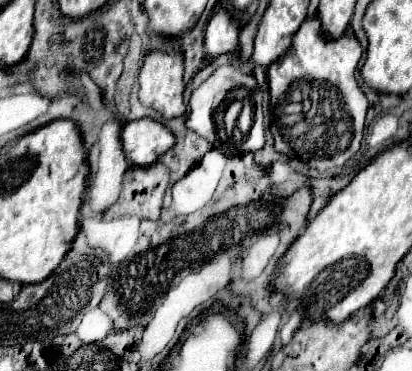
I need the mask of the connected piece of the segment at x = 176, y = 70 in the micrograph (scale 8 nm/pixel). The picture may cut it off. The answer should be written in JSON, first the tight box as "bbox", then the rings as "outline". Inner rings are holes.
{"bbox":[139,52,187,118],"outline":[[[149,52],[145,56],[141,74],[139,74],[139,100],[143,106],[157,110],[163,118],[181,118],[187,108],[183,104],[183,56],[181,54],[163,54],[163,52]]]}

